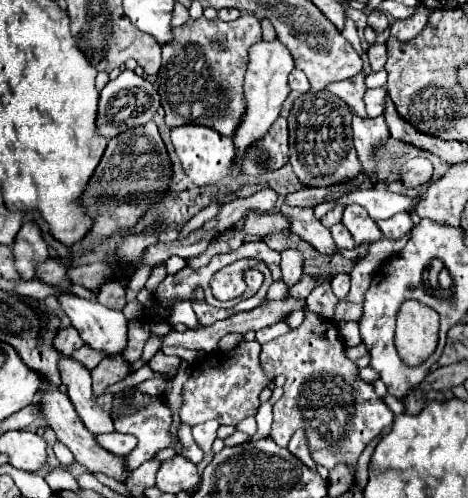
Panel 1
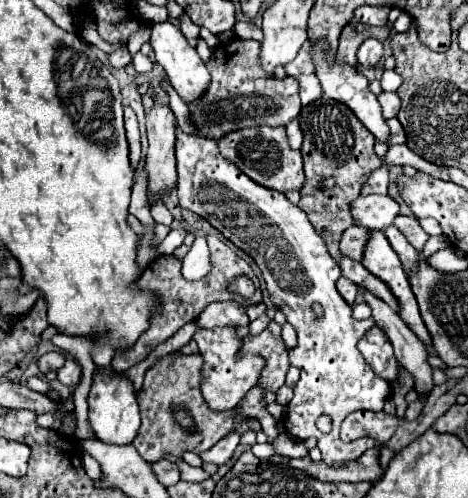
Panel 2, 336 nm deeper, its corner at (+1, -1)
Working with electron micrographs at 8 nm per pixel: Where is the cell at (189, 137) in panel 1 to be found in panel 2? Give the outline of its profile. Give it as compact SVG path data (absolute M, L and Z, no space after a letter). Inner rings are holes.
M177 134L177 192L181 208L187 208L203 216L213 228L217 228L237 248L247 252L263 272L271 302L275 302L287 316L287 322L297 330L297 346L289 350L291 366L301 370L301 378L295 386L295 396L287 404L285 430L297 440L317 438L325 464L351 462L365 450L375 448L379 442L373 438L361 438L355 442L343 442L339 438L339 426L345 416L355 410L383 410L385 400L391 396L391 384L373 374L367 362L357 350L359 338L373 326L373 320L355 320L351 306L341 298L335 288L341 276L339 264L329 256L323 238L311 226L307 214L291 204L283 192L267 190L257 182L251 182L233 162L219 154L217 142L195 134ZM319 302L323 314L315 318L311 304ZM317 418L331 418L331 432L323 434L317 428Z

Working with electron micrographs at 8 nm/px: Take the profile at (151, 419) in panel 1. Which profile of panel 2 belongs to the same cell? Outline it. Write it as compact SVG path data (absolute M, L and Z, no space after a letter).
M165 454L165 460L175 462L175 464L179 466L179 472L181 472L181 478L183 478L183 480L189 480L189 482L201 482L201 480L209 478L209 474L205 474L203 468L193 468L193 466L189 466L187 462L183 462L181 458L171 458L171 454Z

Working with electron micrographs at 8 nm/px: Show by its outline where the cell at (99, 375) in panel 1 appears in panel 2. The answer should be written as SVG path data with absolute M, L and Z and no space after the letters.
M67 358L65 366L57 370L57 380L65 386L77 386L81 380L81 366L73 358Z

